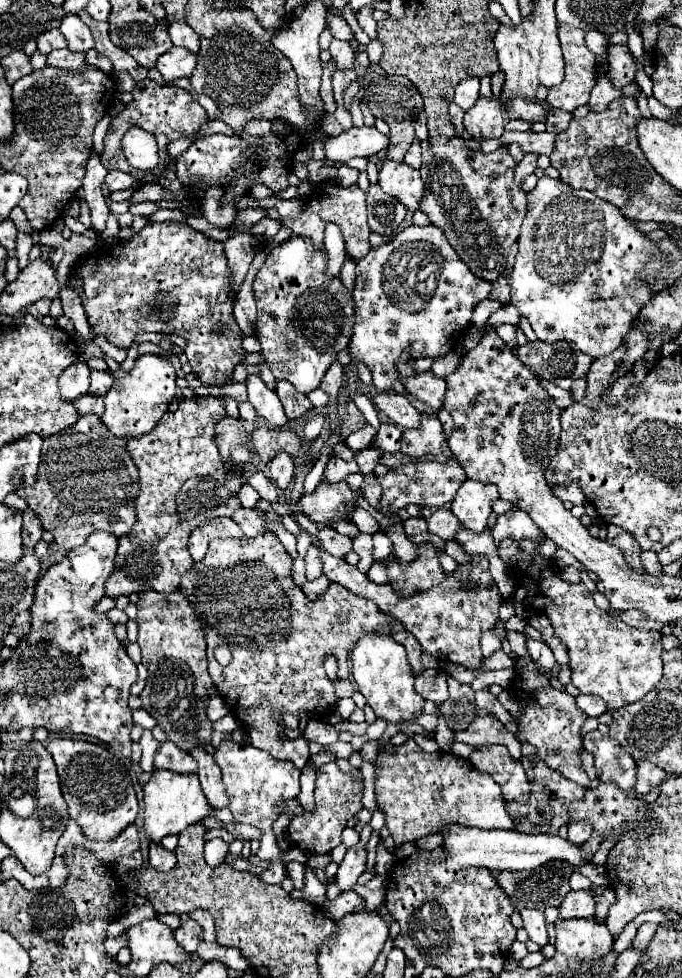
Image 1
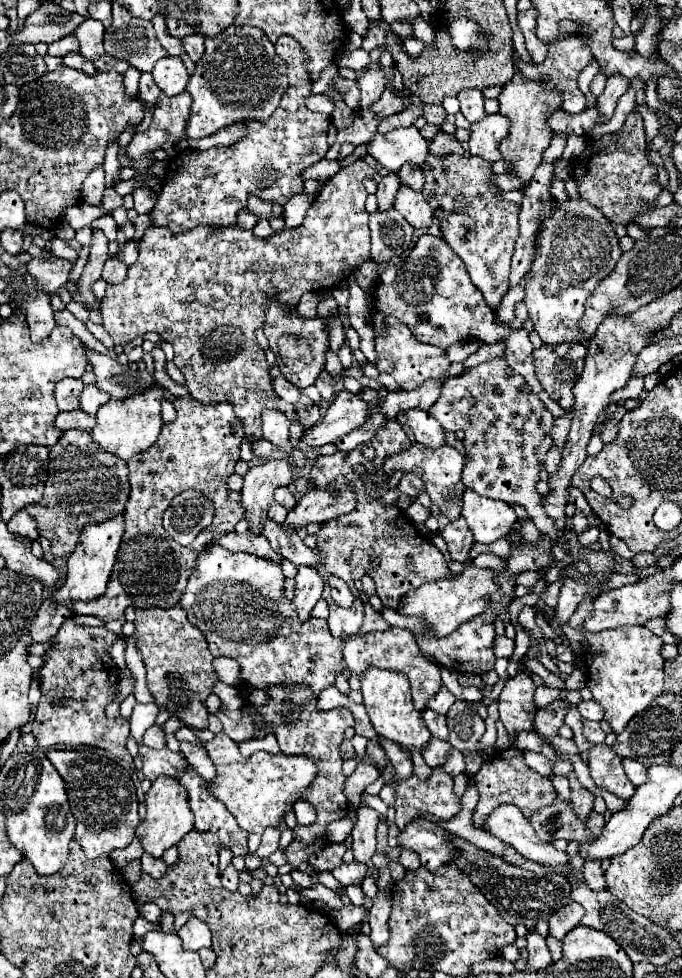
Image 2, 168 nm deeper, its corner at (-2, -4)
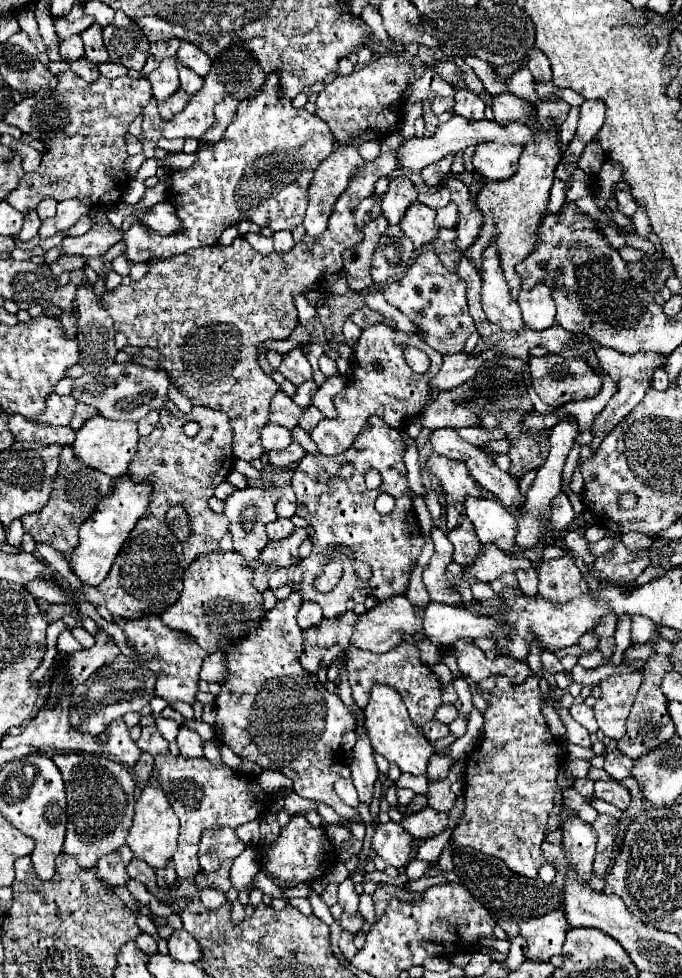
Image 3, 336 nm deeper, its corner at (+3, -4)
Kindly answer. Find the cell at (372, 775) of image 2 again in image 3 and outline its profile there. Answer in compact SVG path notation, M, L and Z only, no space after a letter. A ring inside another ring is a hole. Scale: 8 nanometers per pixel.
M340 778L336 782L336 794L342 798L342 802L350 808L358 808L358 794L356 794L356 788L352 784L352 780L346 780L346 778Z

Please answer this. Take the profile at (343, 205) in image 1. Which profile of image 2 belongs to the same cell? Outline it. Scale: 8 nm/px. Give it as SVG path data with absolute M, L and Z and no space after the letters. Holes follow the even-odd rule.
M355 160L353 164L341 168L327 184L325 184L325 190L317 196L315 204L309 208L307 212L307 218L305 222L299 226L299 228L287 228L283 232L275 232L275 236L271 236L269 240L261 240L257 238L251 230L243 230L239 226L231 226L231 228L219 228L219 232L215 232L215 228L193 228L191 232L185 232L183 236L167 236L167 232L163 232L163 228L147 228L145 230L145 236L143 240L139 242L139 260L129 266L129 274L127 274L127 280L117 284L117 286L107 286L107 294L103 296L103 302L101 302L101 316L103 316L103 326L105 330L109 332L109 336L113 338L115 344L121 344L121 346L127 346L135 336L141 336L145 332L157 332L161 336L161 340L165 342L171 342L173 348L175 348L175 354L177 354L177 368L183 372L185 376L185 388L187 392L199 400L201 404L217 404L217 402L231 402L233 408L235 408L235 416L237 420L243 424L243 430L245 430L245 436L247 440L253 444L255 440L261 440L263 434L261 434L261 414L265 410L277 410L277 396L273 392L273 376L269 374L269 364L263 356L263 348L257 344L257 338L255 338L255 330L257 328L263 328L265 324L265 312L269 308L269 302L271 300L277 300L279 304L283 304L283 308L297 308L301 296L305 292L319 292L319 290L329 290L329 288L335 288L339 284L343 284L347 280L347 276L351 276L363 262L369 260L369 244L371 244L371 236L369 236L369 214L365 210L365 198L367 198L367 190L363 186L363 180L365 178L373 178L373 174L379 172L379 164L371 166L367 164L365 160Z

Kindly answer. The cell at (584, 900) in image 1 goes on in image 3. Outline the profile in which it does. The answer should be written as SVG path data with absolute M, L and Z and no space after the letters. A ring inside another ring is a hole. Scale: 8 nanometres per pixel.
M562 910L548 912L546 916L532 918L520 924L520 934L528 940L526 958L530 960L550 960L562 954L562 944L568 932L566 916Z

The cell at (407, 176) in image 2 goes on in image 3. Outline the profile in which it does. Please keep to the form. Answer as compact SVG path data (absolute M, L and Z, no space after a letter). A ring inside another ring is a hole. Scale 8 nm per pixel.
M396 176L390 180L386 194L382 196L382 212L386 214L390 224L398 224L404 210L418 198L418 190L414 182L406 176Z

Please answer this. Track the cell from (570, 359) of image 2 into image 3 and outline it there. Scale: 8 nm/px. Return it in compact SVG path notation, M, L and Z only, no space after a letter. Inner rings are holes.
M544 354L544 356L532 356L530 358L532 368L532 388L542 398L544 404L552 408L560 408L562 404L570 400L582 400L596 396L602 388L602 380L590 370L584 358L564 358L558 354Z

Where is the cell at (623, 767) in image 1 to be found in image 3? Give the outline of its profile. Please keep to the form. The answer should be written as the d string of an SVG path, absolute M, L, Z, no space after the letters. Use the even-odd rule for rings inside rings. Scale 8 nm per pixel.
M608 778L608 780L596 780L594 784L594 796L614 804L620 810L626 810L630 806L630 792L626 786L622 786L618 780Z

